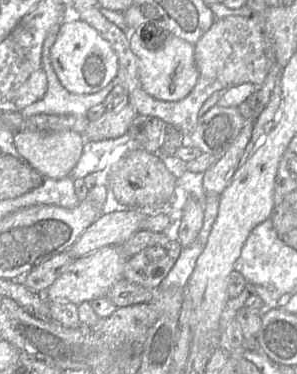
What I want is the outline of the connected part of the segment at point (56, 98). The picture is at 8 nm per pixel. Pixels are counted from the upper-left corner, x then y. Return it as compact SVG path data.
M56 24L50 28L42 46L41 62L47 78L47 90L40 100L20 111L25 117L37 114L86 115L90 107L103 103L108 93L118 84L115 78L106 87L93 94L74 94L62 86L50 60L50 49L56 40L60 25Z

